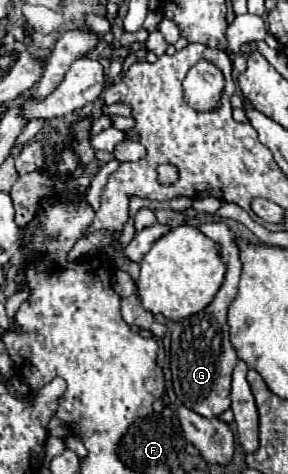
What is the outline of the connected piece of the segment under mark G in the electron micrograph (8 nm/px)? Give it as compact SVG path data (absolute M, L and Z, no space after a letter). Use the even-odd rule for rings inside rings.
M207 222L197 228L221 246L223 256L227 258L227 274L221 290L217 292L217 296L207 308L173 326L171 372L173 372L173 390L177 394L177 400L181 400L183 406L191 408L201 416L213 418L213 416L221 416L231 406L231 374L239 358L229 340L227 308L237 296L237 284L239 284L243 264L239 260L239 246L235 244L235 234L229 230L225 222Z

